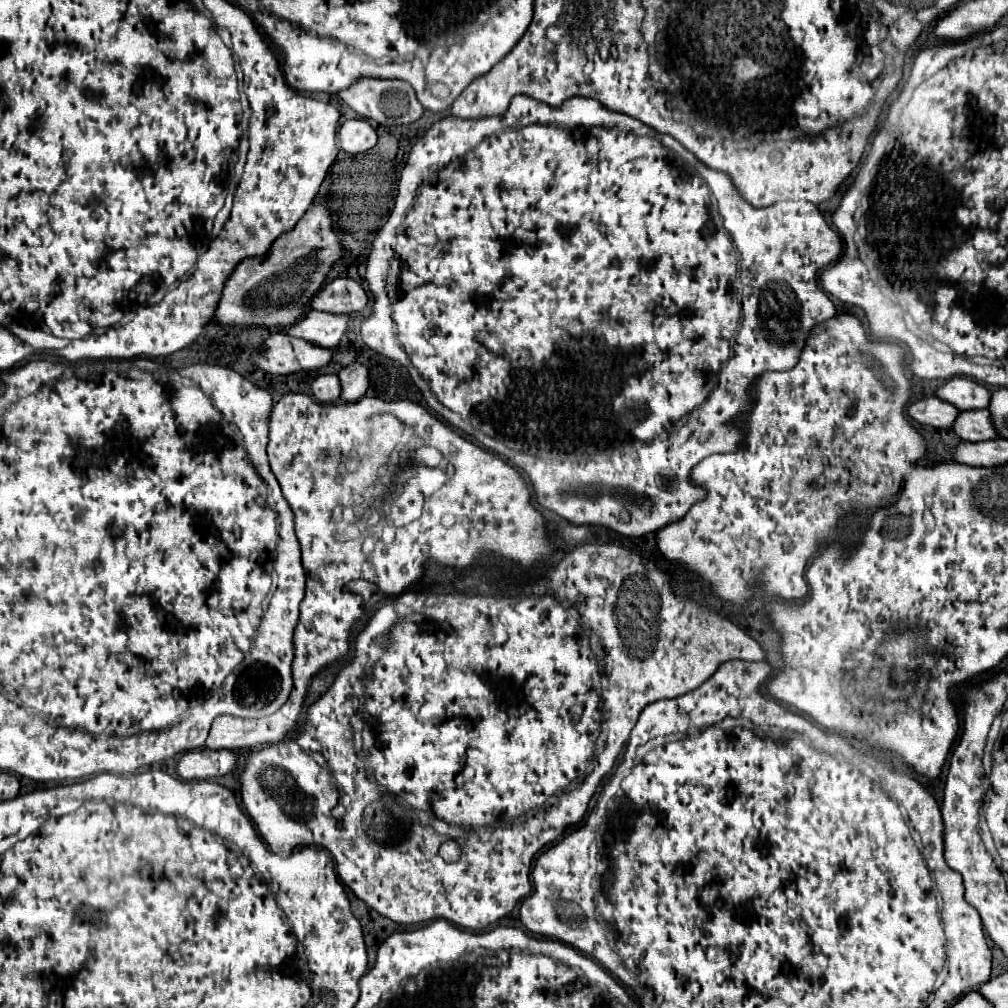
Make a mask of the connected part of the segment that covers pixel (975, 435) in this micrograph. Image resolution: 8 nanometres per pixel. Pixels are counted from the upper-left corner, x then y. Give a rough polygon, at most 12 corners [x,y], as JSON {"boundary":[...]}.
{"boundary":[[988,410],[960,412],[952,430],[968,442],[992,440]]}

